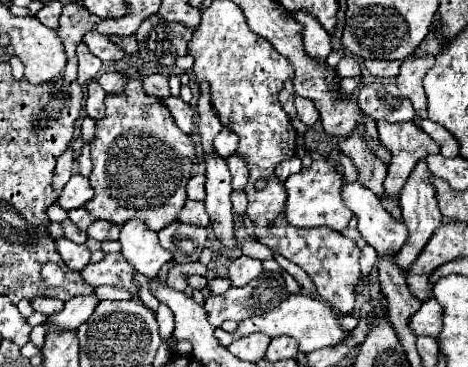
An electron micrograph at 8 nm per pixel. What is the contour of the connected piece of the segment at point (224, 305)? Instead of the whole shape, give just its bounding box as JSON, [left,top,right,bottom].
[205,272,289,326]

